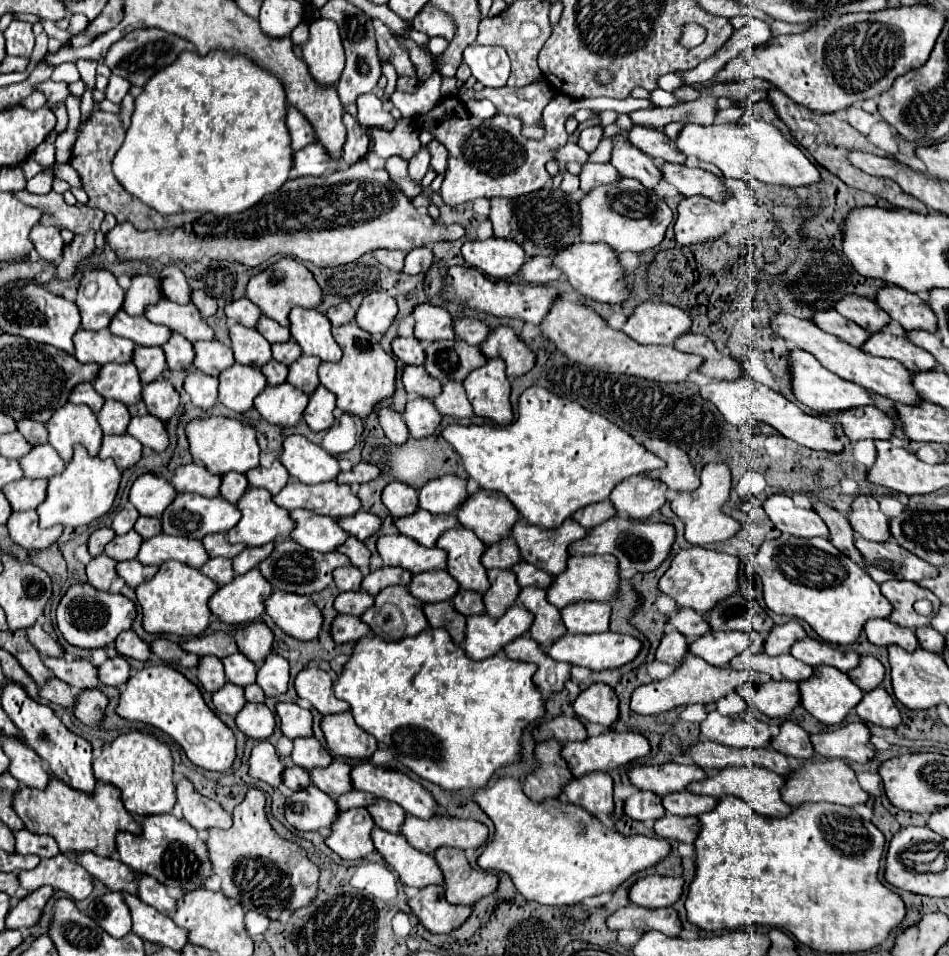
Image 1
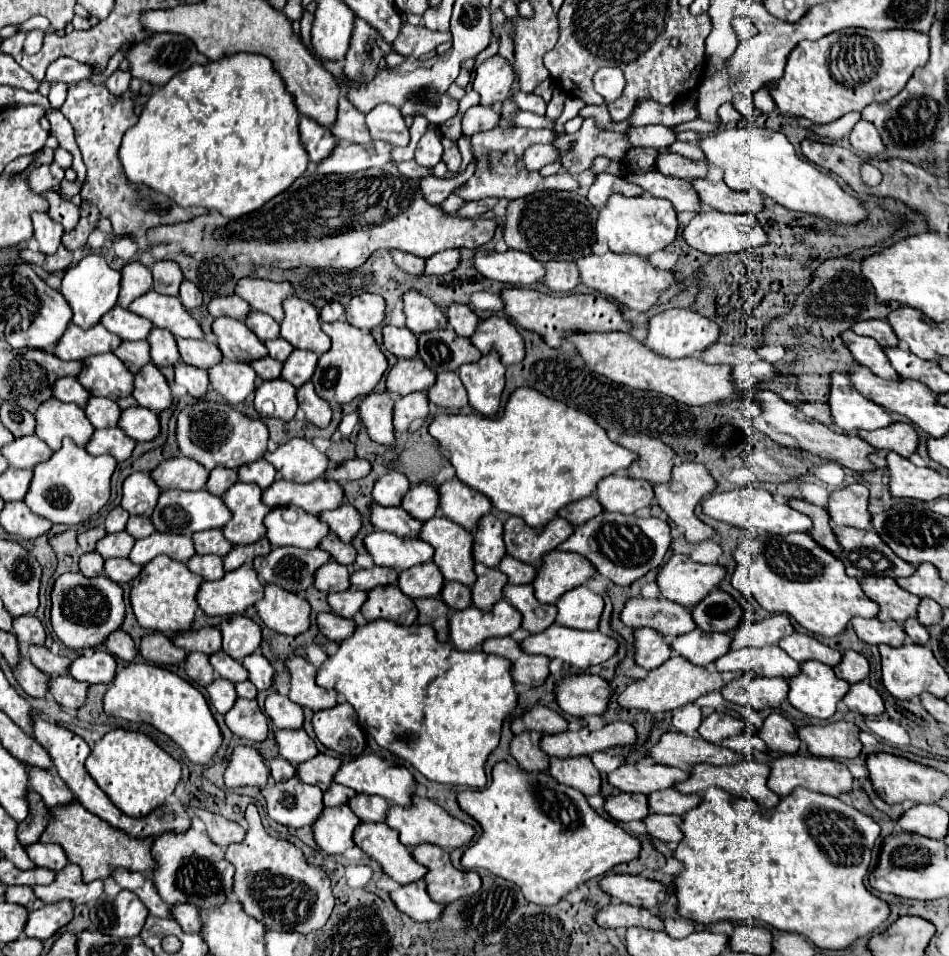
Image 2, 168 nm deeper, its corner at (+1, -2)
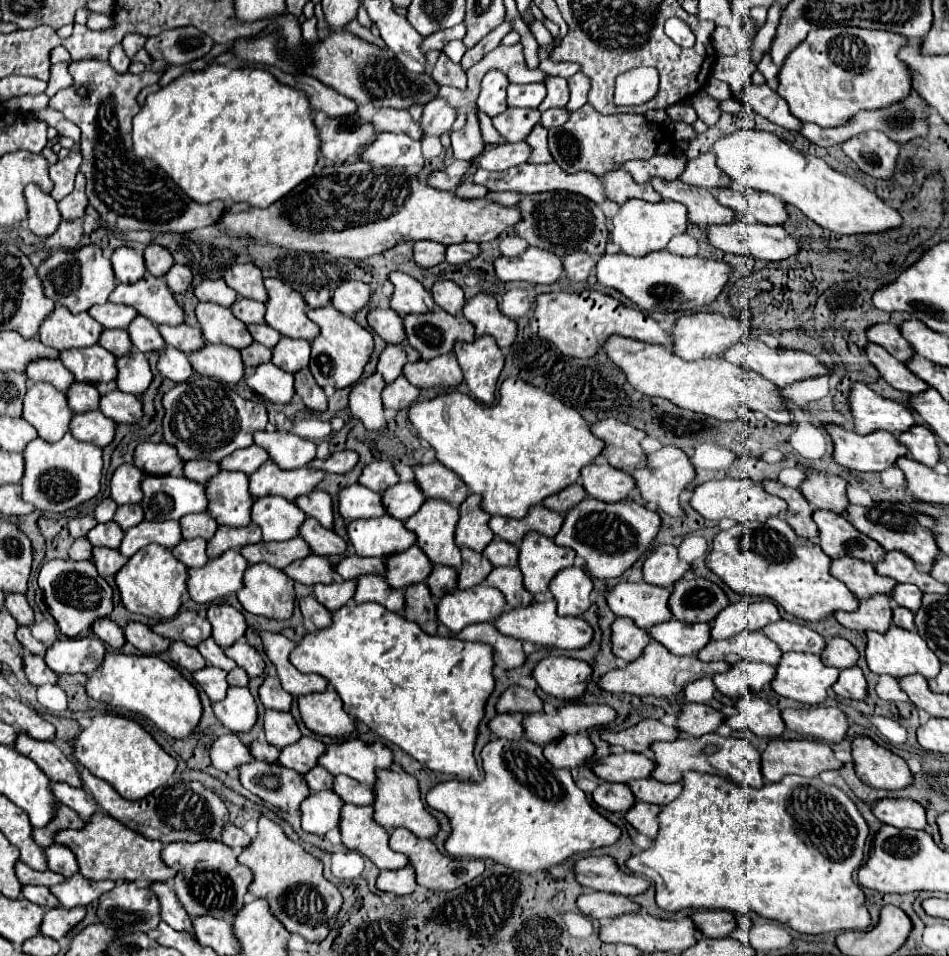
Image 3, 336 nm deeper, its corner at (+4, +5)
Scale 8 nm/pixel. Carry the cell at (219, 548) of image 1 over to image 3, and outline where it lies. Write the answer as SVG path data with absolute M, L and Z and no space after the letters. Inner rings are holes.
M207 512L187 514L179 522L181 522L181 534L183 534L185 540L189 540L189 538L205 538L205 540L209 540L217 530L217 522Z

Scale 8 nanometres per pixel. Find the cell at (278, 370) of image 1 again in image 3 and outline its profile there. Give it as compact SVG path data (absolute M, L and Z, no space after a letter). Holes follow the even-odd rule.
M253 342L251 346L243 348L241 350L241 358L243 358L243 364L247 368L255 368L259 364L265 364L265 362L271 362L271 350L265 348L263 344L259 342Z

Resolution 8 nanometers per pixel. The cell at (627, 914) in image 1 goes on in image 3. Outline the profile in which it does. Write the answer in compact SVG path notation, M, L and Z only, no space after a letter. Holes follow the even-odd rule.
M585 892L577 898L577 908L595 920L609 920L623 912L639 912L641 908L627 896L609 892Z

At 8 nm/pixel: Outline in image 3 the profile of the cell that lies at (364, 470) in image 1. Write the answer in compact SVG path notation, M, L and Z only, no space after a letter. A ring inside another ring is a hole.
M343 450L343 452L333 452L327 460L319 460L315 458L309 466L315 468L315 470L321 470L321 472L331 472L331 474L345 474L349 470L355 468L359 456L357 452L351 452L351 450Z

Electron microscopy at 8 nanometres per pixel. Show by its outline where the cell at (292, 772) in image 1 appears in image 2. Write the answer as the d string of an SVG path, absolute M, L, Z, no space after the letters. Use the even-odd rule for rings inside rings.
M272 759L268 765L270 765L270 775L274 777L274 781L286 781L296 775L296 767L290 765L286 759Z

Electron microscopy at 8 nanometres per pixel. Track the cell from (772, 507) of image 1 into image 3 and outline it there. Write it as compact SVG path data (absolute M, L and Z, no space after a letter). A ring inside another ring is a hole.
M733 478L709 480L709 482L699 484L693 490L691 506L703 518L713 520L713 522L717 522L721 518L733 518L737 522L751 522L751 520L765 522L769 516L783 518L783 514L787 512L787 504L783 500L779 500L777 496L767 494L759 482L753 482L753 480L733 480Z

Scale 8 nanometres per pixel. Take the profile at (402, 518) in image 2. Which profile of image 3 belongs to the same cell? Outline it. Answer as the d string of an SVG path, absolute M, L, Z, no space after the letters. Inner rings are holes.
M361 484L345 486L339 490L339 514L345 520L383 516L385 508L381 504L381 494L371 492Z

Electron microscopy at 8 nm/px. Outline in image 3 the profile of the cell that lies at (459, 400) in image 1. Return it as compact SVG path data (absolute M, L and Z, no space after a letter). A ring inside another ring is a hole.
M453 352L447 356L437 356L435 360L409 362L403 368L403 376L411 380L411 384L417 388L433 388L433 386L453 388L463 380L461 368Z

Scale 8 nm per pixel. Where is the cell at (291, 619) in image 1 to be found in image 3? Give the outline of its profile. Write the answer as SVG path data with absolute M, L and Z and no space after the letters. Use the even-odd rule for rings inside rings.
M253 564L247 568L243 576L243 588L237 592L237 600L241 602L243 610L251 614L285 620L293 614L293 600L295 600L293 582L281 570L271 568L269 564Z

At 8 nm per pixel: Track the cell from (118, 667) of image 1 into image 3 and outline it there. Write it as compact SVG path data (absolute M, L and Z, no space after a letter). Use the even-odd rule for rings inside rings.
M61 638L45 652L45 662L55 674L91 674L105 656L105 646L99 638Z

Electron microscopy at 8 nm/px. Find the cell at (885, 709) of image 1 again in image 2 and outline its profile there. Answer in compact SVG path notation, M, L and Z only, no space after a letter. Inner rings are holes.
M868 681L852 685L844 697L844 703L850 711L864 717L880 717L884 713L884 701Z

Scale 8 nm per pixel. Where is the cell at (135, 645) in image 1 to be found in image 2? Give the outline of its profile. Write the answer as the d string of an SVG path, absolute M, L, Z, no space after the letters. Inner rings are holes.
M122 629L114 631L112 635L108 635L108 639L104 641L104 645L108 647L108 651L116 657L120 657L122 661L134 661L134 657L138 655L138 647L132 641L132 637L128 633L124 633Z

